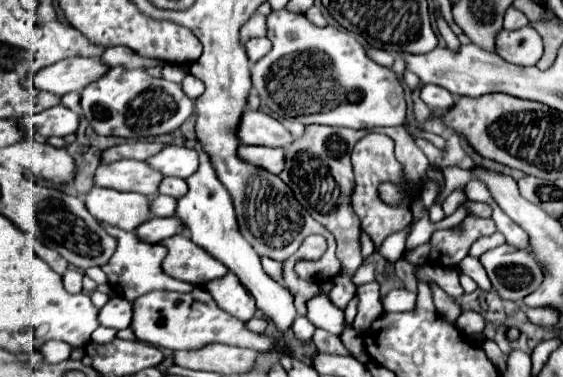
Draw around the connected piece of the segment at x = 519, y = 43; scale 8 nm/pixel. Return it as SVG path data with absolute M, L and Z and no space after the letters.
M532 25L516 31L500 31L496 37L496 53L514 65L536 65L542 57L542 37Z

